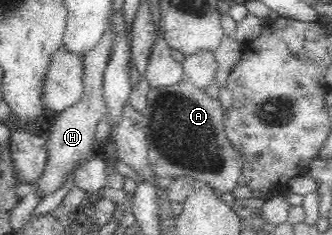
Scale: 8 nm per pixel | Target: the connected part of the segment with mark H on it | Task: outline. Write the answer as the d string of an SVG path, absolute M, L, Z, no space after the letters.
M110 24L98 46L84 55L84 77L82 77L85 88L84 97L76 105L68 107L64 113L56 114L52 120L52 126L48 129L48 159L42 175L34 181L37 194L42 198L50 195L56 189L60 189L66 183L68 175L72 174L80 162L94 156L92 149L98 142L94 136L94 129L99 119L104 118L106 113L103 98L104 89L102 88L102 83L104 83L103 71L114 40Z

